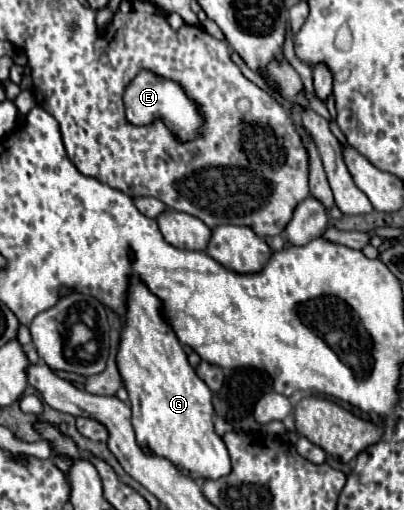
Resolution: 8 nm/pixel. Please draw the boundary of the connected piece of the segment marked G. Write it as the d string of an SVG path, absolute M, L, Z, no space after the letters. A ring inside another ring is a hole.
M131 277L127 287L125 317L117 351L117 369L129 393L133 429L139 445L147 453L169 459L183 467L193 479L217 479L231 471L231 461L223 439L213 431L213 405L209 387L197 377L187 355L165 321L163 303L141 279Z

